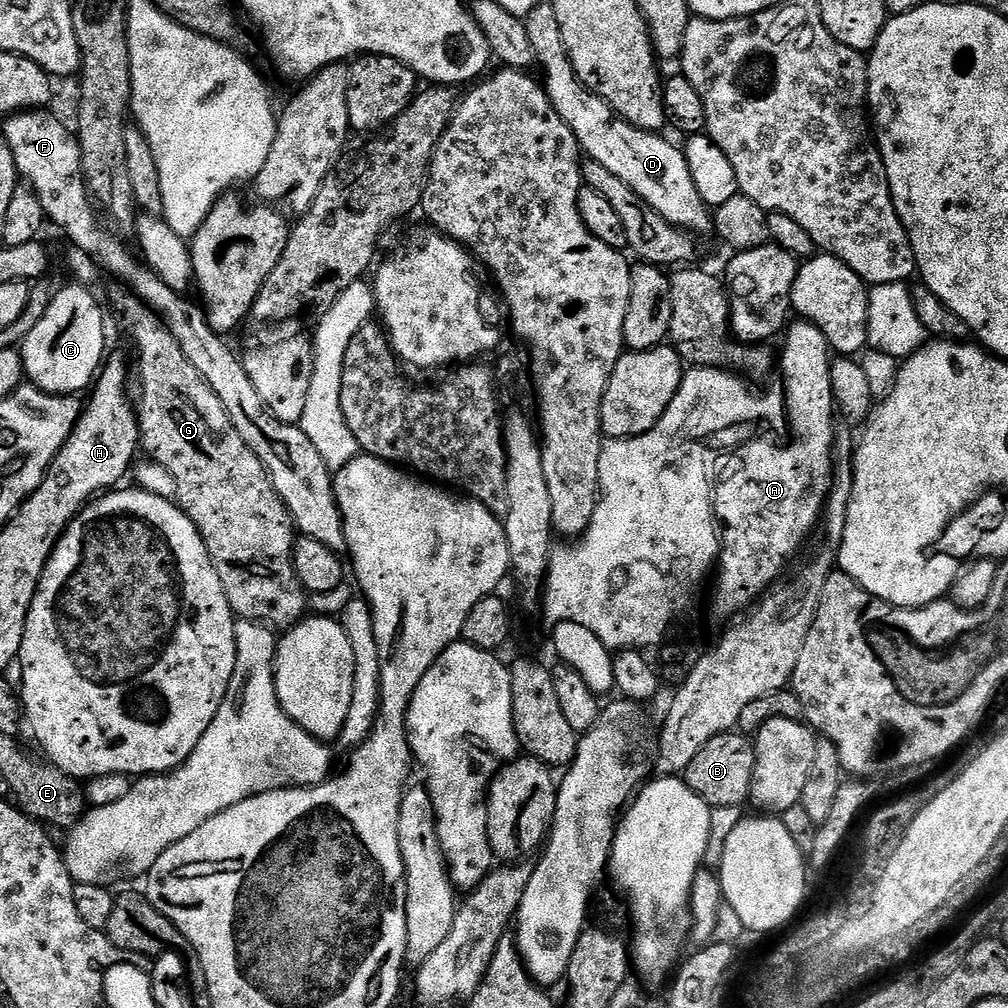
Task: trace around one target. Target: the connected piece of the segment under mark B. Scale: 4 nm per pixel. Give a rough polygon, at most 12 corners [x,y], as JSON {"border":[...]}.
{"border":[[736,730],[710,738],[682,779],[709,808],[750,797],[756,749]]}

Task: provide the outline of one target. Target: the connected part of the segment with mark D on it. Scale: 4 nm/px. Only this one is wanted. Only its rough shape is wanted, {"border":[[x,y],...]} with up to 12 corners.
{"border":[[551,2],[523,17],[558,118],[666,222],[711,233],[683,151],[576,77]]}

